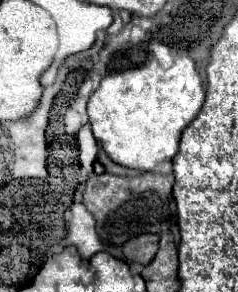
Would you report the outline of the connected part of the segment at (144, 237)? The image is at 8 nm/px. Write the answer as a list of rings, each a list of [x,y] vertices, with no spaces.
[[[141,234],[123,244],[123,254],[131,262],[147,266],[153,260],[153,256],[157,254],[157,248],[159,248],[157,234]]]

